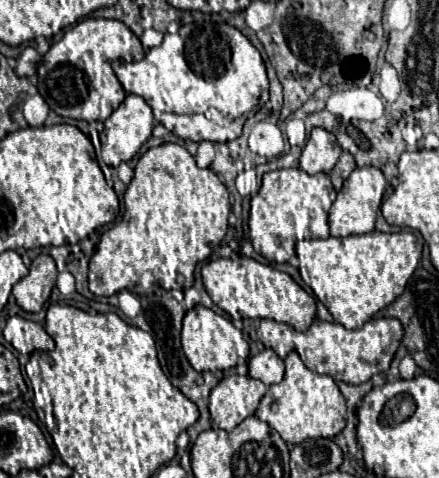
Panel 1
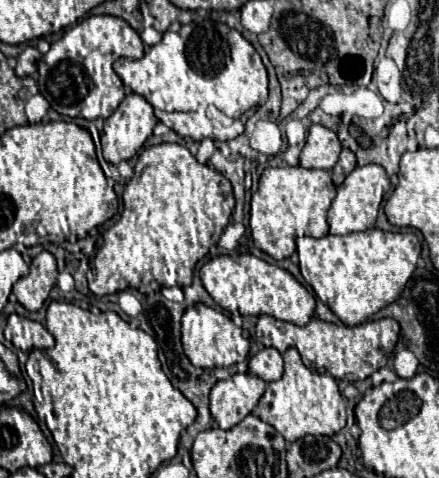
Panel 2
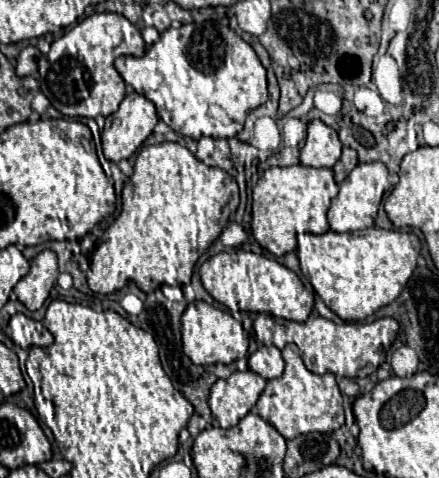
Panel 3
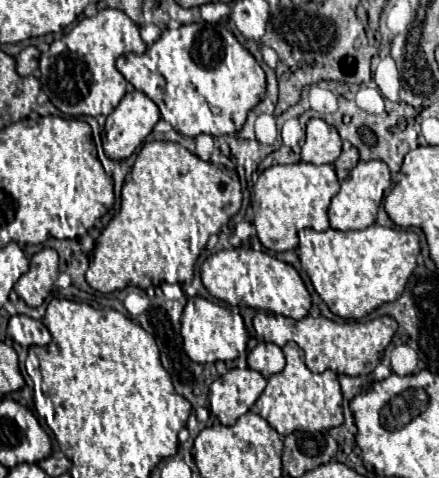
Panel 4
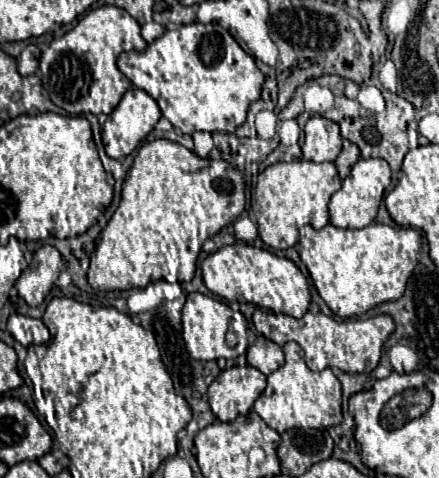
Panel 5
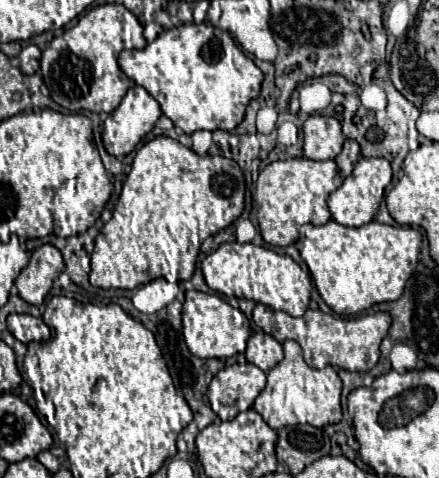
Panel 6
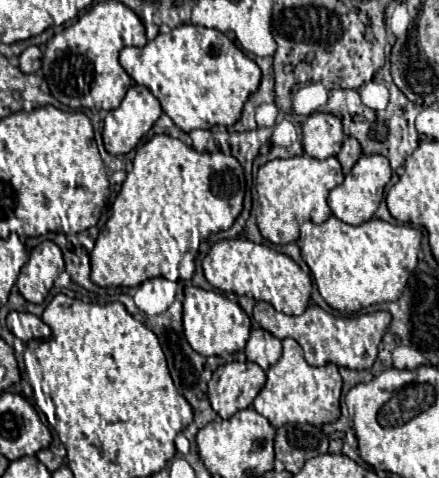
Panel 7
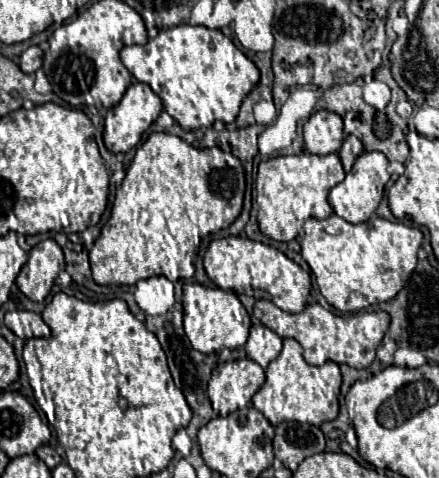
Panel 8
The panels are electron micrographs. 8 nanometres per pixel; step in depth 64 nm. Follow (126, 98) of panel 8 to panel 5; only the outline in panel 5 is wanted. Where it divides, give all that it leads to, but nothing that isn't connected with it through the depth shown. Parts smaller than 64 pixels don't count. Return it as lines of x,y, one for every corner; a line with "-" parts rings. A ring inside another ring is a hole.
130,88
102,130
102,142
110,158
128,156
160,120
156,100
140,88

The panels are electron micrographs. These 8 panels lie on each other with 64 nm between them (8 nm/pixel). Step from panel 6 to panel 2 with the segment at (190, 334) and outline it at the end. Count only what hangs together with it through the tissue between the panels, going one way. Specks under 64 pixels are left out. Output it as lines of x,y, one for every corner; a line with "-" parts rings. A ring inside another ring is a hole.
202,302
186,308
182,316
182,346
184,354
198,368
228,368
246,360
248,356
248,340
242,336
242,330
226,314

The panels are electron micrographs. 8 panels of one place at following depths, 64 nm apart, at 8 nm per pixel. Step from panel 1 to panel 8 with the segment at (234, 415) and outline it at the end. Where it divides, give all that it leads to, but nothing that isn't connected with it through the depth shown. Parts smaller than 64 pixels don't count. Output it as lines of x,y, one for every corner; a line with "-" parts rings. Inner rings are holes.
250,358
218,364
208,382
208,398
214,412
228,416
234,410
246,408
264,380
264,368

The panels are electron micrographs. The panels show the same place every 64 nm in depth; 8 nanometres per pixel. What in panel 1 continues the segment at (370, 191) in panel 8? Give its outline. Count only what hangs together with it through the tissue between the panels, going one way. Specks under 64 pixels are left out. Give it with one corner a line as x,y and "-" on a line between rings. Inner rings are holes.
372,166
356,168
348,176
348,180
344,180
342,190
338,192
338,196
330,208
330,218
328,218
330,236
350,236
350,234
372,232
386,188
388,188
388,182
386,182
384,174
380,172
380,168
372,168

